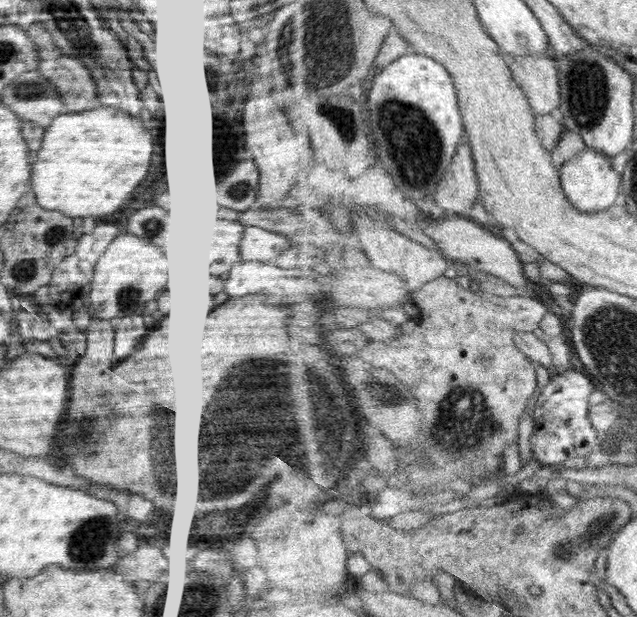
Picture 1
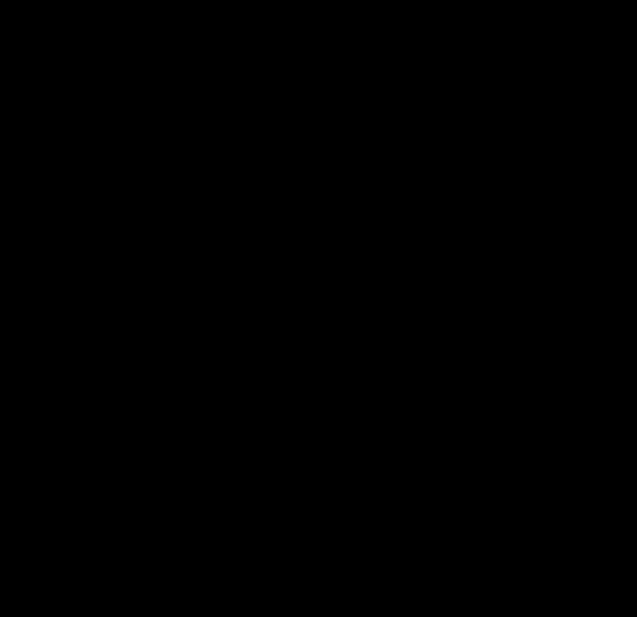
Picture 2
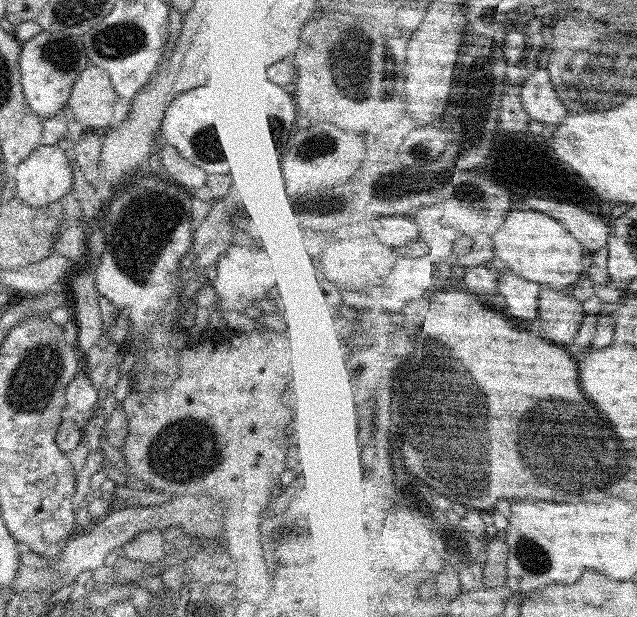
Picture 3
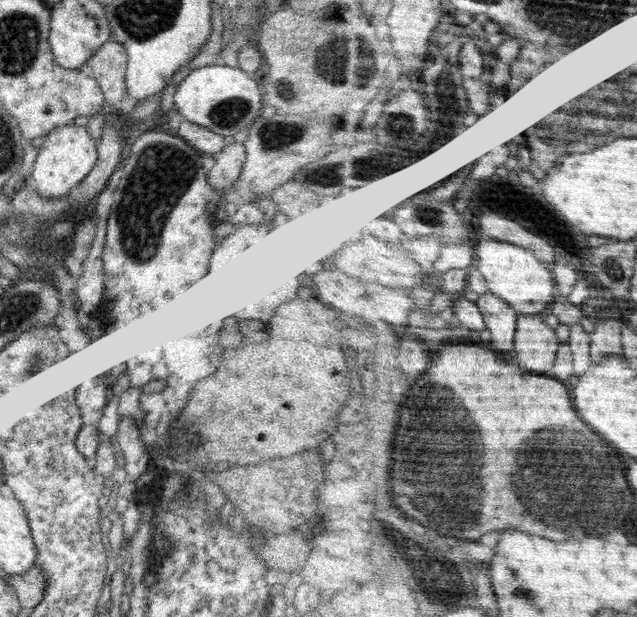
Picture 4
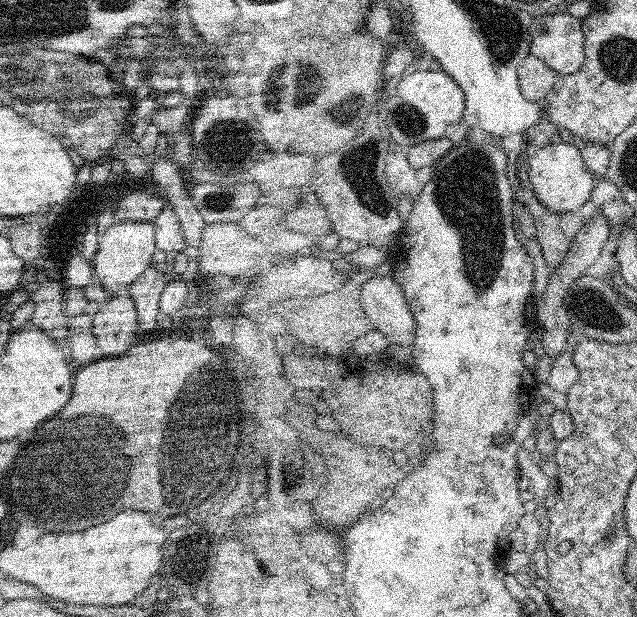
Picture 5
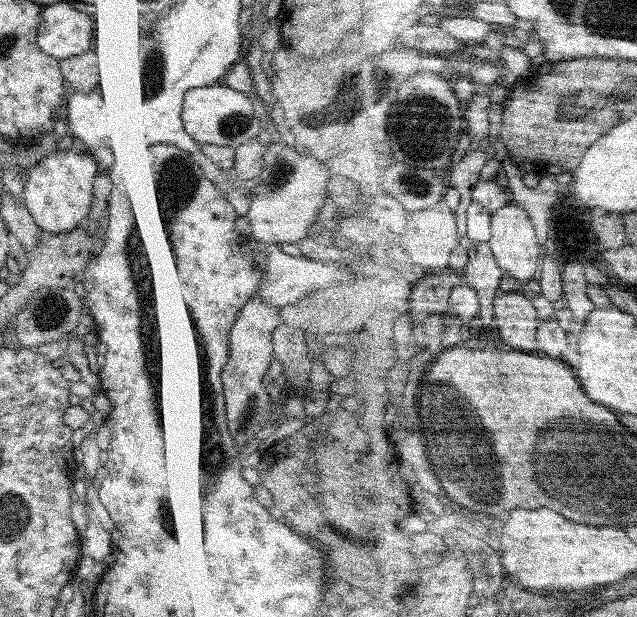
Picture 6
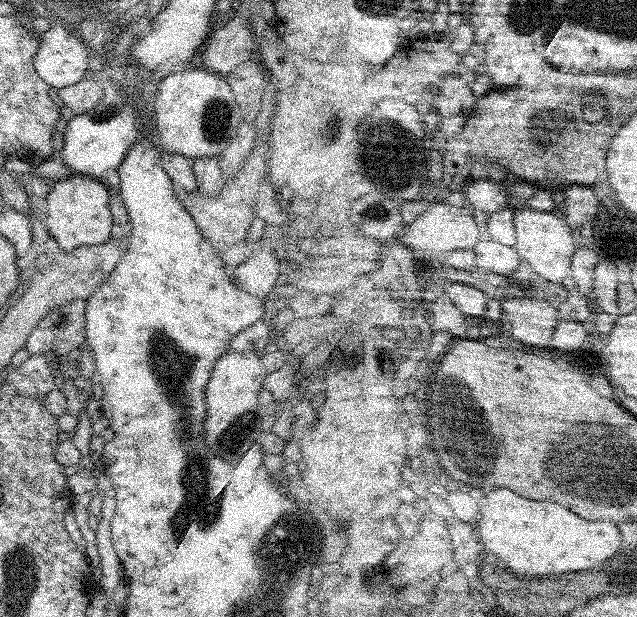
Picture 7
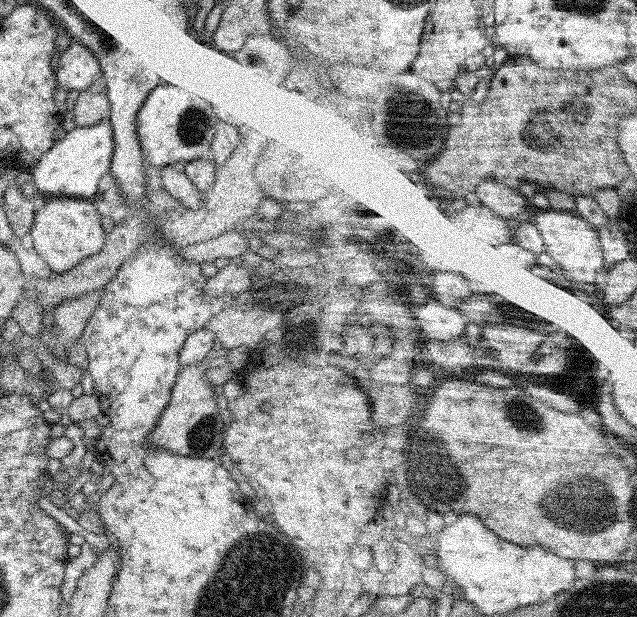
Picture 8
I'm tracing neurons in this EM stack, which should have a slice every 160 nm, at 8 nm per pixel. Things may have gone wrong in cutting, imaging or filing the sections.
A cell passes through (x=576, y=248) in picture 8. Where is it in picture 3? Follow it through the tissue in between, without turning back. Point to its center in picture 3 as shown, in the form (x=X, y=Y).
(x=536, y=243)

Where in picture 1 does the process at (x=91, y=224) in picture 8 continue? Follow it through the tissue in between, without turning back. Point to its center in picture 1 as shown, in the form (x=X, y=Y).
(x=587, y=181)

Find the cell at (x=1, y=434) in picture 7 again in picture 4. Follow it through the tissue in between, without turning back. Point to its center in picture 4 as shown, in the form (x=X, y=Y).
(x=35, y=419)

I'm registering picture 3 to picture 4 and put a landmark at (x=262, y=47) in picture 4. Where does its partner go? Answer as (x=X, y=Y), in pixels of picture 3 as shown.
(x=289, y=58)

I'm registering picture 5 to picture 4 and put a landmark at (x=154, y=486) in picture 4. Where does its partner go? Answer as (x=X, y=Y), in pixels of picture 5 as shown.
(x=490, y=475)

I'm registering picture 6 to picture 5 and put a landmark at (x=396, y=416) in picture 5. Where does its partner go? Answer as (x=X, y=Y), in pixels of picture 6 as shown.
(x=254, y=421)

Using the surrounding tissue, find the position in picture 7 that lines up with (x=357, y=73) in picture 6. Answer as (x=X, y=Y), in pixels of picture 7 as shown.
(x=342, y=88)

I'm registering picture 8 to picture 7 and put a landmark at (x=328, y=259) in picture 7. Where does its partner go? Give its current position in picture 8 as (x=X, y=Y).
(x=317, y=254)

